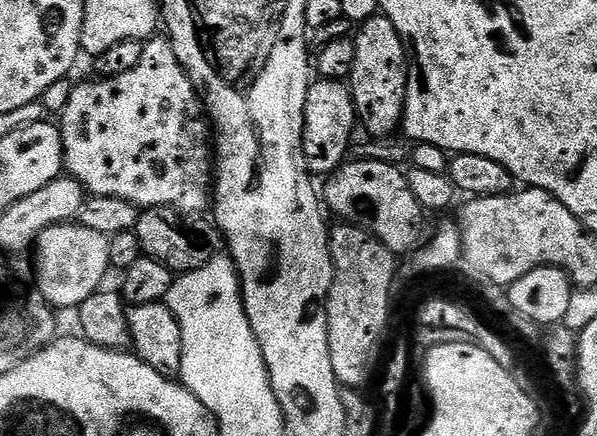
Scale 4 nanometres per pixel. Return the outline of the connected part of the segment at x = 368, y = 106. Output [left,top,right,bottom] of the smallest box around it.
[350,16,410,136]

